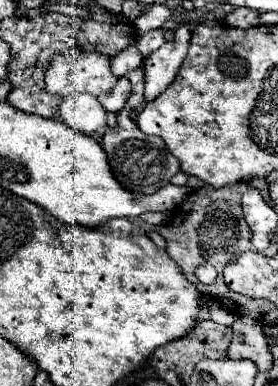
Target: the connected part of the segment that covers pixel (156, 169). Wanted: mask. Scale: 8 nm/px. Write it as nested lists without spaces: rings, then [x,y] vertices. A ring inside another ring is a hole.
[[[141,68],[129,72],[127,76],[133,84],[133,90],[129,95],[126,105],[117,114],[117,128],[119,130],[107,130],[101,144],[109,158],[109,166],[117,182],[135,194],[155,194],[163,186],[171,182],[171,178],[179,172],[179,160],[167,150],[165,142],[159,136],[145,136],[132,118],[135,108],[143,108],[143,74]]]

